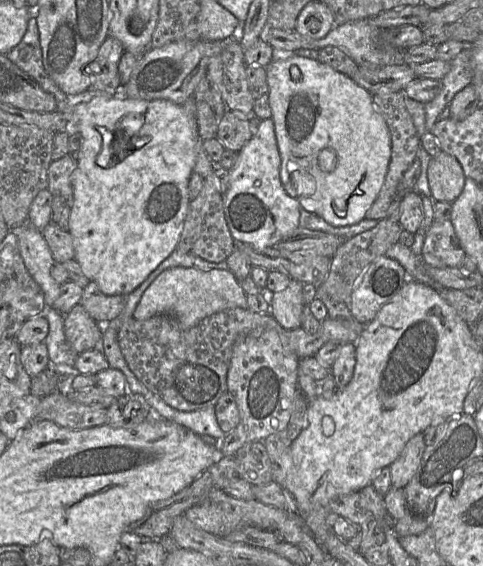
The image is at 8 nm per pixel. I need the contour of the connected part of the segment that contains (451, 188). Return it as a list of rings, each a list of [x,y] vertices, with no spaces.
[[[441,151],[431,158],[427,178],[432,199],[452,204],[461,194],[466,176],[460,162]]]

